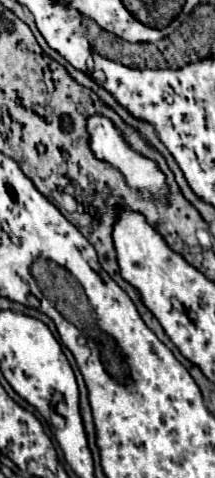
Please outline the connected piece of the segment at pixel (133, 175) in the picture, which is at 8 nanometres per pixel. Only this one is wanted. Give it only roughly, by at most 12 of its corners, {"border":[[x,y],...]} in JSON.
{"border":[[87,117],[89,149],[131,189],[169,197],[165,173],[111,119]]}

